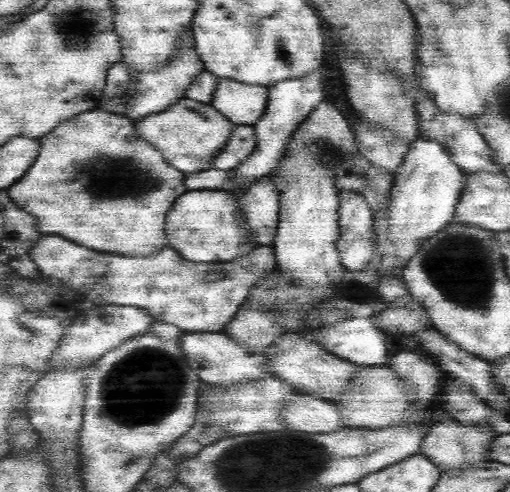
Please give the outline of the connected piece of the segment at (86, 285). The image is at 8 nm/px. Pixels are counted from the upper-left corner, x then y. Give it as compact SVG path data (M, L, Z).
M48 235L36 241L36 245L30 249L30 259L38 265L40 273L46 275L48 285L64 285L78 293L84 293L88 301L94 305L134 305L148 309L148 313L154 317L154 321L172 323L180 327L182 331L206 331L206 333L218 333L224 331L224 327L236 317L238 307L246 301L248 291L252 285L266 277L266 273L276 271L276 255L272 247L254 247L250 253L236 257L226 263L196 263L184 259L178 251L164 249L160 253L154 253L152 257L130 257L130 255L108 255L100 251L92 251L84 245L76 245L62 235Z

